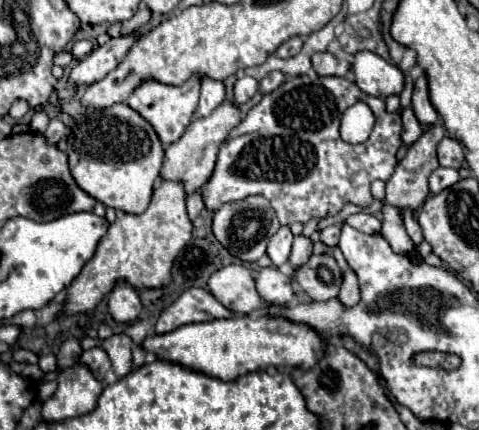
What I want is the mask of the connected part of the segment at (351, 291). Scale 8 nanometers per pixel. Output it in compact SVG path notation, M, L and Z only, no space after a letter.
M333 248L333 258L337 260L341 272L343 272L343 288L339 290L339 300L345 304L345 306L353 306L359 302L359 282L357 282L357 276L355 272L349 268L347 260L343 258L341 250L339 248Z

